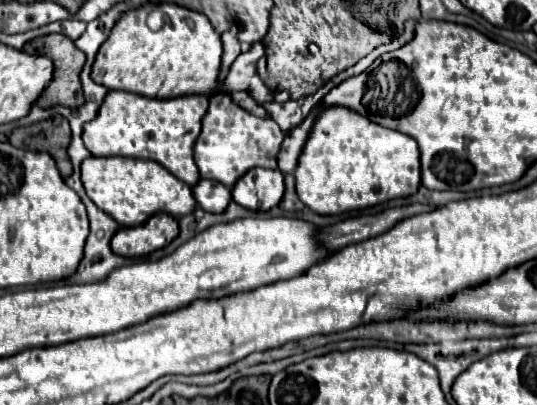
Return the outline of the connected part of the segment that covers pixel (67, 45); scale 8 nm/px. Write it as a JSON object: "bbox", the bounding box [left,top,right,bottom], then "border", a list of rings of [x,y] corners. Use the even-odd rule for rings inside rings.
{"bbox":[30,34,86,108],"border":[[[48,34],[34,38],[30,46],[36,54],[48,56],[54,62],[54,78],[40,94],[36,104],[42,108],[50,108],[56,104],[62,106],[84,104],[84,94],[78,74],[86,62],[86,54],[76,50],[74,42],[64,34]]]}

